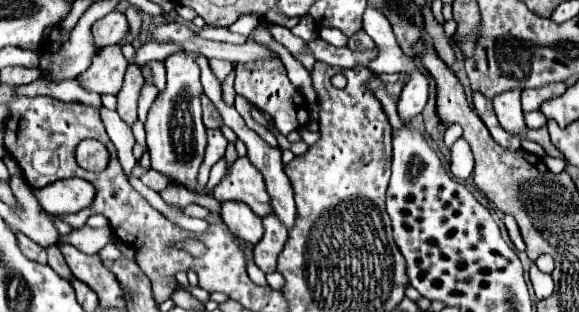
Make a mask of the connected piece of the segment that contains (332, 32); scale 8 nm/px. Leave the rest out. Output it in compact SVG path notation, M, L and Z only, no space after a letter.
M321 27L319 29L319 37L331 45L347 45L347 35L343 35L339 29L329 29L329 27Z

